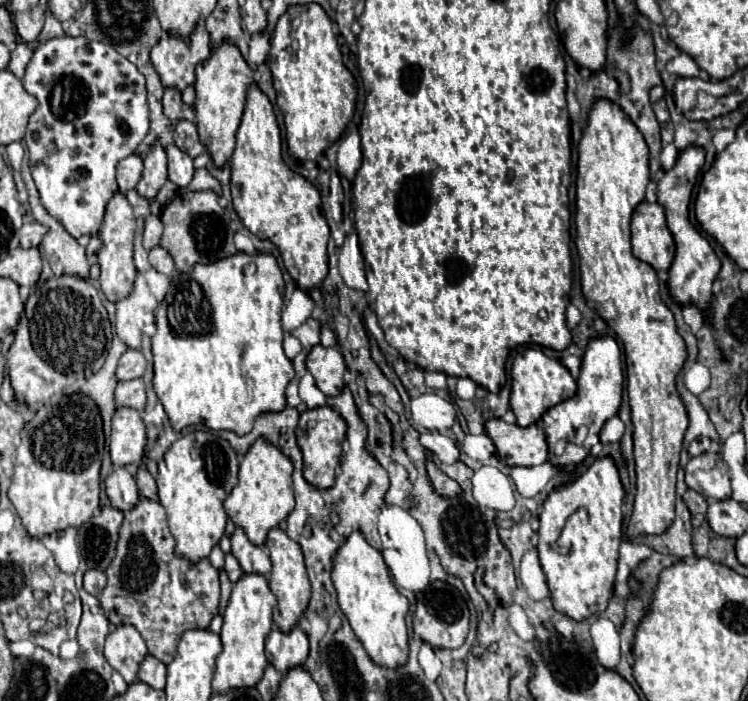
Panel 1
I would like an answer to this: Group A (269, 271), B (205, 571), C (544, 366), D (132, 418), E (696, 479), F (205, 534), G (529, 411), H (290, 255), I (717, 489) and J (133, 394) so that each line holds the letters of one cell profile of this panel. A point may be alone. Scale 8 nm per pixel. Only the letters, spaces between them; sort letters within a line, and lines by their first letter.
A
B
C G
D
E I
F
H
J

